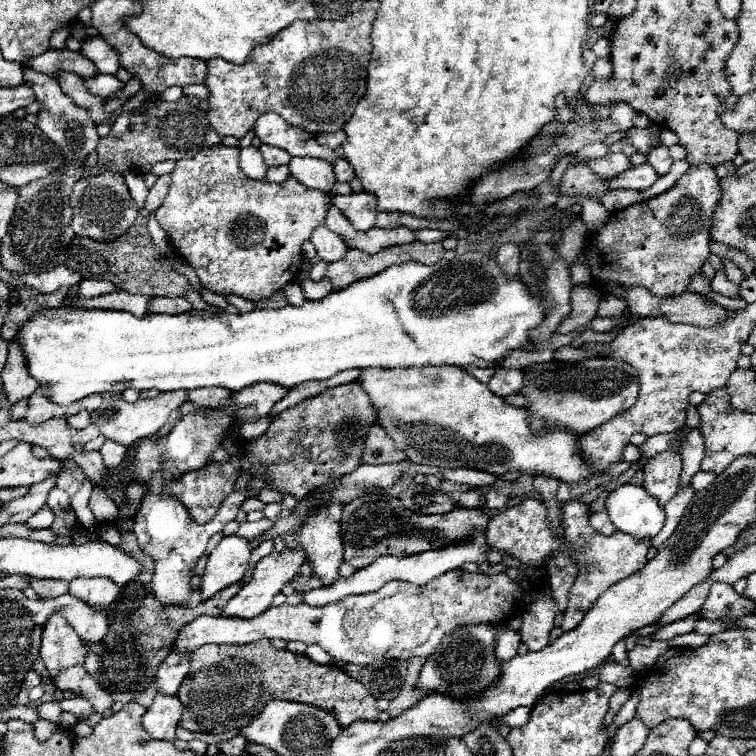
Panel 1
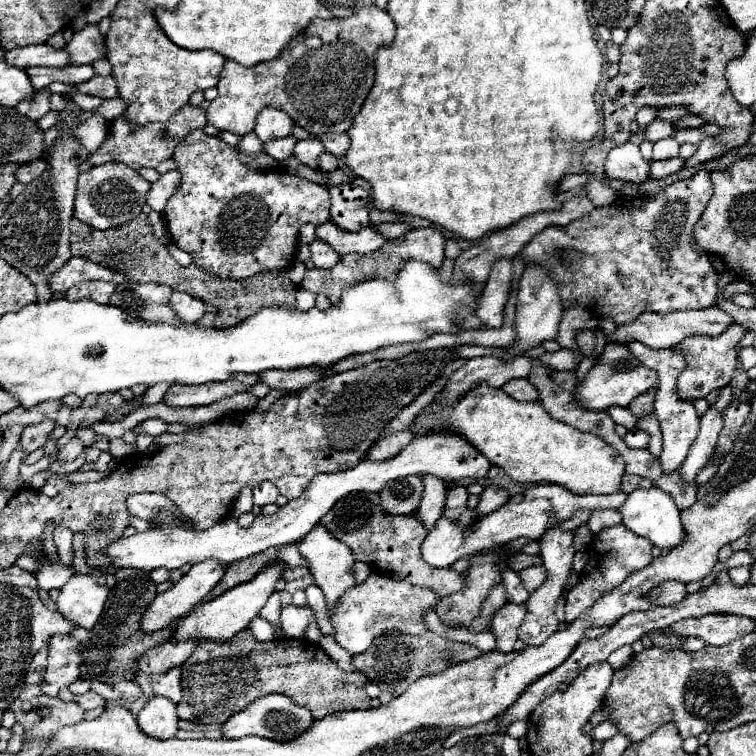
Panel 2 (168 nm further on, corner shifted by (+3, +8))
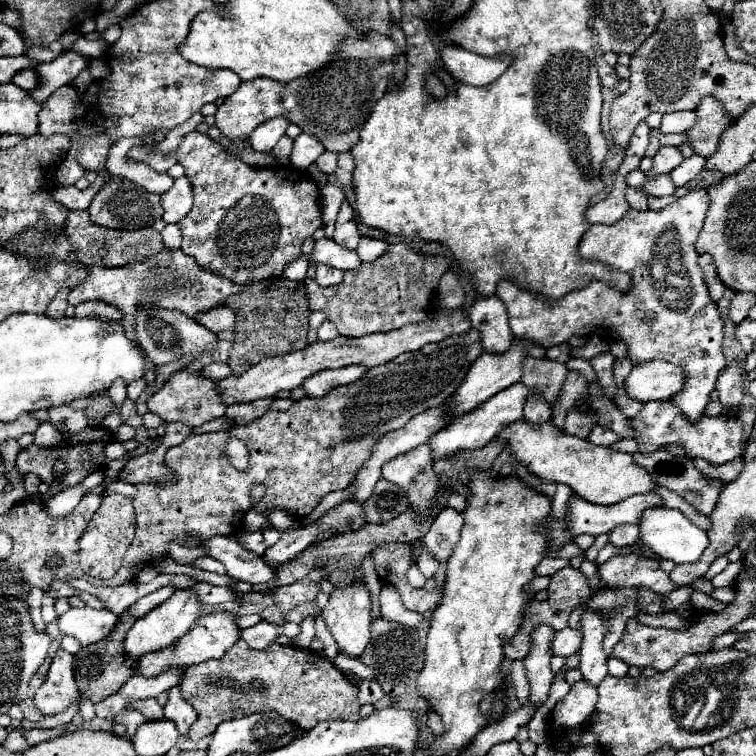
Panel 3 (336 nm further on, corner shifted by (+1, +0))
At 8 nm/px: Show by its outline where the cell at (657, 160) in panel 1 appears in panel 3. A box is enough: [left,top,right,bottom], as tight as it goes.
[647,147,683,177]

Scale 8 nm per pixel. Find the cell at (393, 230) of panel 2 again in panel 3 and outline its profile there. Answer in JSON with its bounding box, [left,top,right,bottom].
[355,237,387,263]

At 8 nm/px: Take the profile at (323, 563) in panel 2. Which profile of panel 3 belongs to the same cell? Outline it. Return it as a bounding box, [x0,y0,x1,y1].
[321,583,371,657]

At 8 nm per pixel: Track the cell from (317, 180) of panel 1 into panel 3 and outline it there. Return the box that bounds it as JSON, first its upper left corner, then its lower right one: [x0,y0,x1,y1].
[291,133,323,169]

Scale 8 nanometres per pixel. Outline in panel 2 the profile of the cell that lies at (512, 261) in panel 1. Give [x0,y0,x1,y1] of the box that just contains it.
[475,259,513,329]

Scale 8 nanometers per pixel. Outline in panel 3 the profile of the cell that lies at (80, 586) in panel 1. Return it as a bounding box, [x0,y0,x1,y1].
[59,607,117,645]

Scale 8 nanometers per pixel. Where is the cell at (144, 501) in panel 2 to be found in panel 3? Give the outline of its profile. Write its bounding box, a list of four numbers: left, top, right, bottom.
[203,537,277,585]

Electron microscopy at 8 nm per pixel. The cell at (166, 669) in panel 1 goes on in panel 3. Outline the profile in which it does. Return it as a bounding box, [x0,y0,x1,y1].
[165,687,197,735]

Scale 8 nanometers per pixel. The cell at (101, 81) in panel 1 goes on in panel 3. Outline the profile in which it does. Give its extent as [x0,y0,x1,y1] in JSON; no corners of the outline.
[11,69,37,91]

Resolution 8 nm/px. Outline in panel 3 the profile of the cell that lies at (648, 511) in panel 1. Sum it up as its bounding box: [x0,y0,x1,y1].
[639,507,709,563]

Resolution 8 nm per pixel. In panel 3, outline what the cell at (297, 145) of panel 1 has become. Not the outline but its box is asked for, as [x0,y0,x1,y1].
[249,117,289,153]

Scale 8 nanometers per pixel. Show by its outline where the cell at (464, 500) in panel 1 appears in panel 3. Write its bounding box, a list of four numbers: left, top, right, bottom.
[423,509,463,561]

